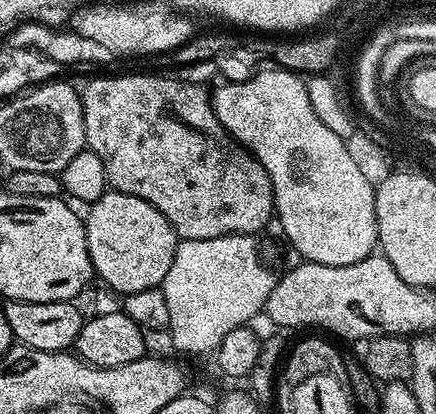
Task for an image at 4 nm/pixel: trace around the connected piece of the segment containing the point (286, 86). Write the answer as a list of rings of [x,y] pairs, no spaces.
[[[270,68],[271,70],[260,69],[255,72],[251,78],[244,82],[224,81],[221,86],[213,90],[213,101],[215,103],[215,115],[217,120],[221,120],[223,129],[251,153],[255,159],[261,163],[269,172],[269,180],[273,184],[273,192],[275,193],[275,214],[277,222],[279,218],[279,226],[283,229],[285,237],[291,241],[291,246],[300,255],[300,259],[308,262],[316,262],[317,264],[329,264],[330,266],[344,266],[345,264],[357,264],[361,260],[370,258],[376,249],[379,241],[379,229],[377,228],[377,216],[375,215],[375,186],[373,182],[367,179],[365,171],[359,167],[357,159],[351,155],[351,150],[347,147],[348,143],[341,136],[337,136],[337,132],[333,132],[326,124],[321,124],[321,116],[317,116],[317,112],[313,112],[313,104],[309,104],[309,92],[307,91],[307,83],[294,70],[285,70],[282,68]]]

